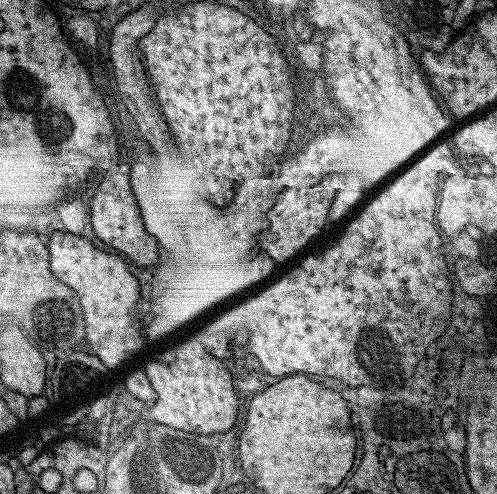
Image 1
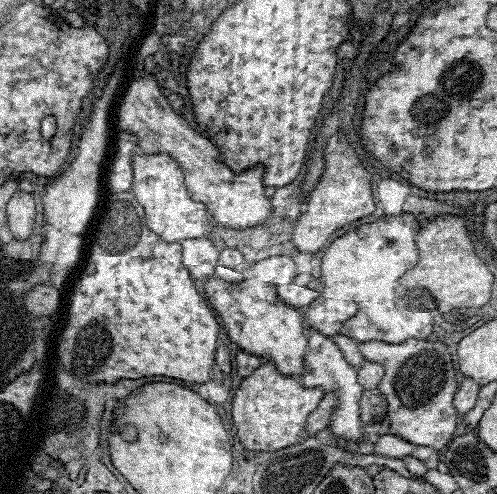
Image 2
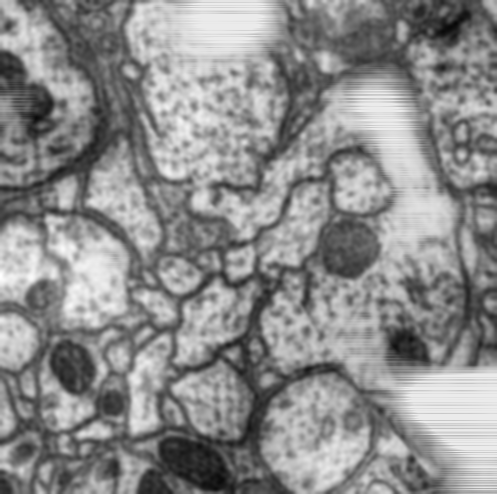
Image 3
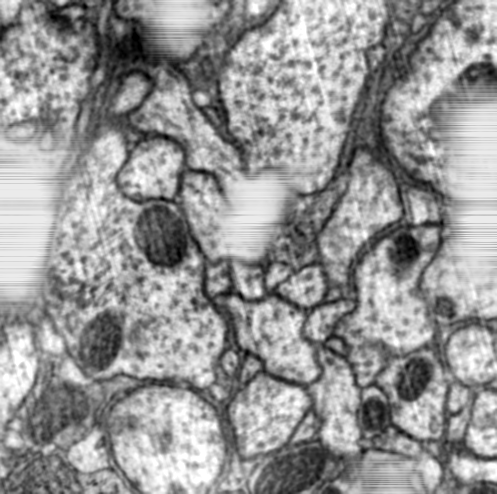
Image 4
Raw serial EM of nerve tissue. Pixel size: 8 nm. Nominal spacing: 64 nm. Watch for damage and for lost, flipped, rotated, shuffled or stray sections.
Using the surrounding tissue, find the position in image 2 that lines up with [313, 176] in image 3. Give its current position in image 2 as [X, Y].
[157, 153]

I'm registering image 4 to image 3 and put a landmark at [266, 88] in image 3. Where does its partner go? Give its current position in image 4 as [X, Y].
[241, 76]

